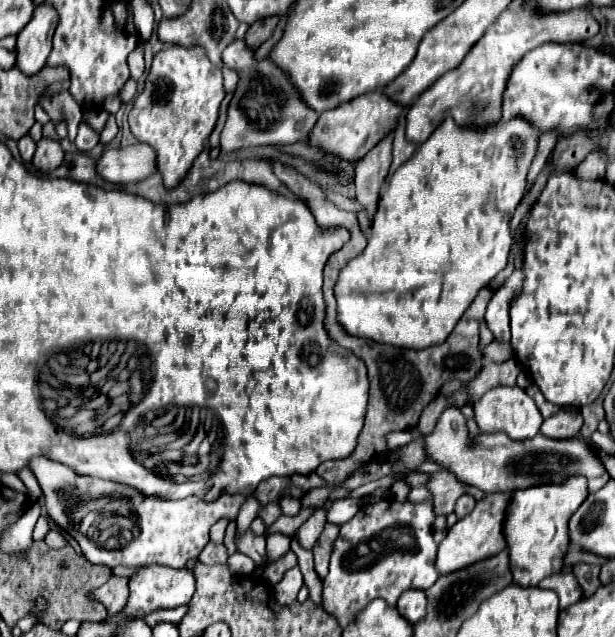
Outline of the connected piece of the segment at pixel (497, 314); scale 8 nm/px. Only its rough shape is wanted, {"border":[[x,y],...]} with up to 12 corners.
{"border":[[515,270],[489,300],[485,322],[495,340],[509,342],[509,308],[523,284]]}

